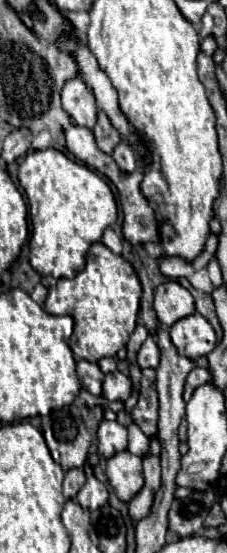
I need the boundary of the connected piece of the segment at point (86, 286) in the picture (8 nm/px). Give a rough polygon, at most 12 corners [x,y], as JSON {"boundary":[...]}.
{"boundary":[[97,242],[44,309],[73,316],[75,359],[115,356],[137,326],[133,266]]}

